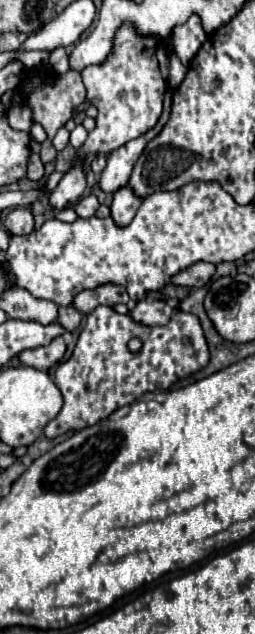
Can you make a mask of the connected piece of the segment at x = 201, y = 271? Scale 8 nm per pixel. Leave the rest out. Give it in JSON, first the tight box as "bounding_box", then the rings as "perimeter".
{"bounding_box":[170,261,216,287],"perimeter":[[[200,261],[200,263],[190,265],[188,269],[176,273],[176,277],[172,277],[170,283],[182,285],[182,287],[204,287],[210,281],[210,277],[214,275],[214,269],[216,269],[216,265]]]}

